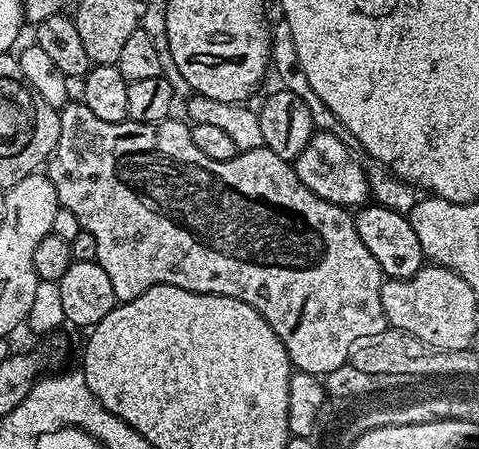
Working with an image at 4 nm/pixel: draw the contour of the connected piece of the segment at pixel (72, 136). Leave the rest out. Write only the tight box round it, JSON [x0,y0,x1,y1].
[47,103,387,375]

